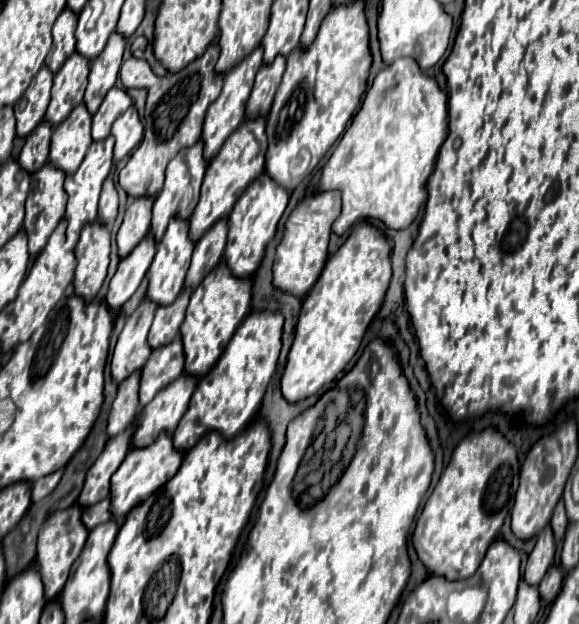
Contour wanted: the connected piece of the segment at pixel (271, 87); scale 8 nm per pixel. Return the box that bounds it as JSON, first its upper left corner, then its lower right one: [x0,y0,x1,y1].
[246,56,286,118]

